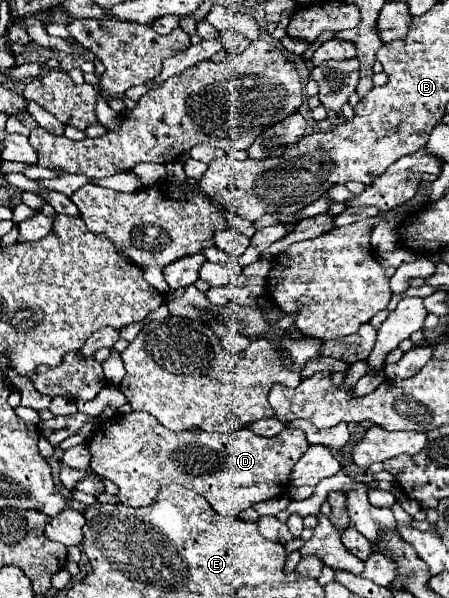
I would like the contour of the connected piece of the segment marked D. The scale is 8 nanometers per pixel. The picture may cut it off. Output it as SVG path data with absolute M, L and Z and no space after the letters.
M130 412L130 414L116 414L100 422L94 430L94 436L88 442L88 450L92 454L90 468L96 474L112 480L118 486L120 502L130 508L150 506L156 500L160 486L176 482L184 488L202 494L218 514L238 516L248 506L282 496L288 490L288 476L298 458L308 450L308 440L300 428L284 428L274 438L256 436L248 430L234 430L230 434L218 434L218 432L192 434L188 430L172 432L166 430L148 412Z

